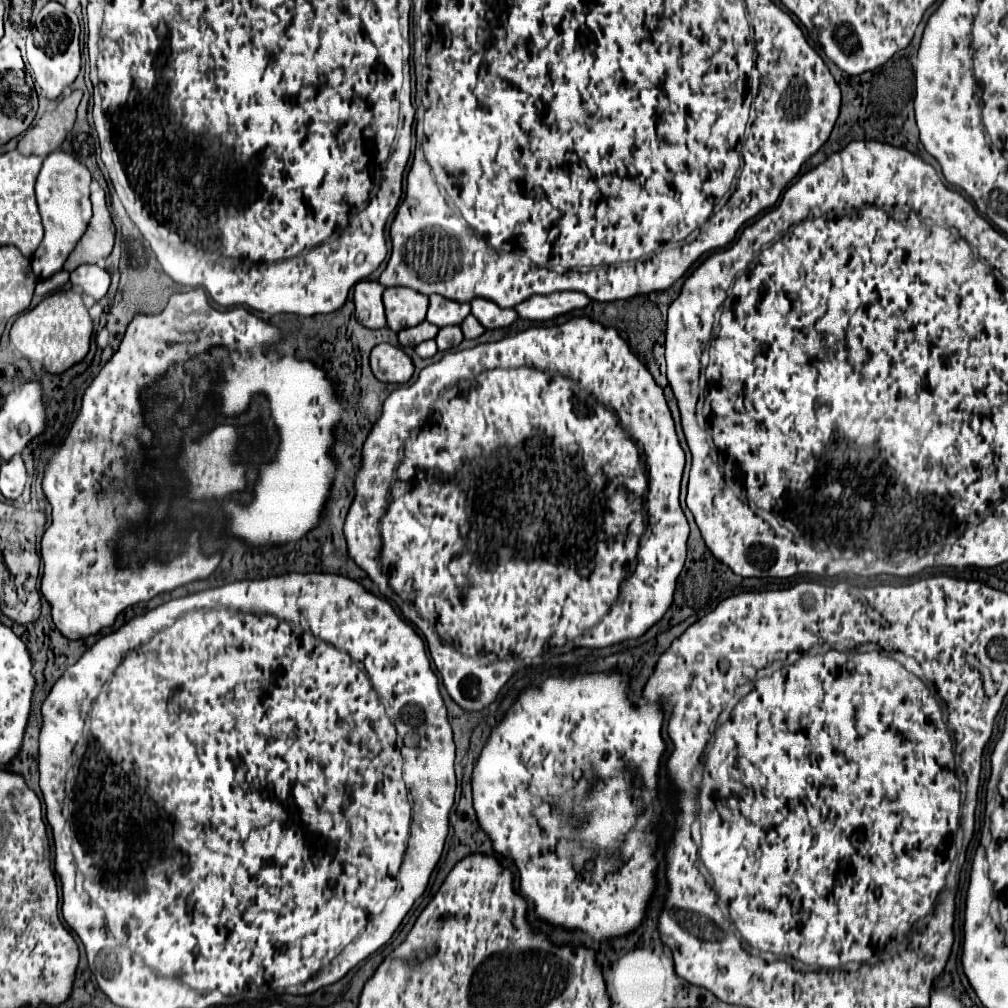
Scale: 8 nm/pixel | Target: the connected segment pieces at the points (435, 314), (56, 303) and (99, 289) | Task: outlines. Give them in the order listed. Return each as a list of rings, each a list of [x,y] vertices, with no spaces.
[[[441,294],[429,296],[429,310],[427,310],[427,322],[443,328],[461,324],[465,316],[471,312],[471,306],[467,302],[455,302]]]
[[[59,290],[47,296],[35,308],[23,312],[11,326],[9,338],[13,346],[29,360],[39,360],[51,374],[61,374],[73,364],[81,362],[89,352],[93,320],[85,308],[81,294],[73,290]]]
[[[83,264],[77,270],[71,272],[71,284],[81,286],[85,294],[93,296],[95,300],[101,300],[111,284],[111,278],[107,270],[103,270],[97,264]]]

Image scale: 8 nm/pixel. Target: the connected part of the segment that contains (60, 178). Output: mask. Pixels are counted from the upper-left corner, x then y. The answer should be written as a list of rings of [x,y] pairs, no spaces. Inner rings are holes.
[[[57,150],[57,152],[51,152],[43,160],[43,168],[37,176],[35,192],[37,192],[39,214],[43,218],[45,238],[31,258],[33,272],[39,280],[45,280],[45,278],[53,276],[55,272],[59,272],[63,268],[63,262],[67,260],[69,252],[75,248],[77,240],[85,234],[85,228],[89,226],[89,220],[91,220],[89,184],[91,184],[91,174],[89,174],[87,166],[83,166],[71,154]]]

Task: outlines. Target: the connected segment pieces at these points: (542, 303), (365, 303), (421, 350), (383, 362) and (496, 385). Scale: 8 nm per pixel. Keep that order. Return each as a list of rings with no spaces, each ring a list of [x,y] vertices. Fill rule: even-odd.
[[[555,292],[549,296],[531,296],[525,300],[525,304],[517,304],[515,310],[523,320],[543,322],[559,314],[567,314],[575,308],[585,308],[587,304],[589,298],[581,292]]]
[[[361,280],[355,284],[355,318],[365,328],[383,328],[385,326],[385,310],[383,296],[385,286],[377,280]]]
[[[427,340],[427,342],[421,342],[417,348],[415,348],[417,356],[421,358],[433,358],[437,354],[437,344],[435,340]]]
[[[377,344],[371,350],[371,370],[381,382],[405,384],[413,376],[413,362],[401,348]]]
[[[573,316],[561,326],[559,324],[549,328],[531,326],[499,342],[479,344],[463,352],[447,352],[439,362],[423,368],[415,384],[397,388],[387,396],[383,404],[383,412],[379,420],[373,424],[361,450],[361,466],[355,478],[355,498],[351,502],[351,508],[343,526],[347,552],[349,552],[349,558],[353,558],[355,564],[369,574],[369,578],[377,584],[381,594],[393,600],[399,606],[401,614],[425,634],[431,660],[437,666],[449,696],[463,710],[483,710],[497,700],[499,690],[509,682],[509,678],[515,672],[519,672],[520,669],[515,668],[514,658],[531,660],[535,656],[543,655],[545,646],[563,646],[567,640],[573,640],[567,642],[569,647],[566,649],[569,650],[580,647],[607,648],[613,644],[621,644],[625,640],[641,638],[653,624],[657,624],[663,618],[663,614],[673,604],[677,578],[685,566],[685,556],[687,556],[689,522],[679,506],[679,484],[681,484],[683,468],[685,468],[685,452],[679,444],[679,438],[675,432],[675,420],[671,416],[663,388],[653,380],[647,366],[631,352],[629,344],[619,336],[615,328],[603,326],[591,320],[589,316]],[[637,448],[645,454],[645,470],[649,480],[645,480],[645,472],[641,472],[641,452],[637,452]],[[403,462],[413,464],[413,476],[409,476],[407,480],[399,480],[395,474],[399,464]]]

